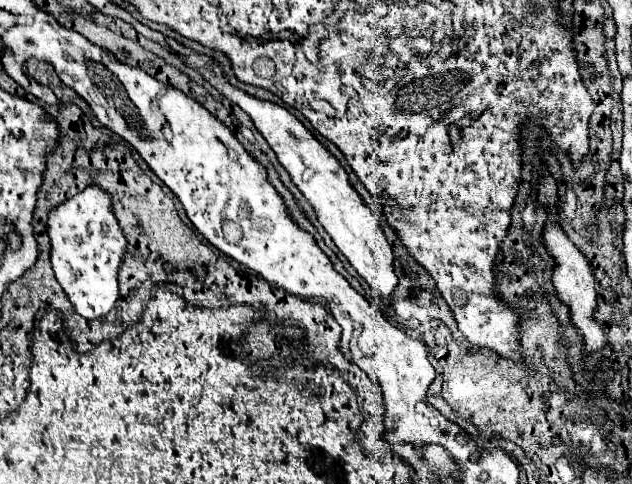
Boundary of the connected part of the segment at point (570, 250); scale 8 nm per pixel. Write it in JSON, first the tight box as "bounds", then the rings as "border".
{"bounds":[543,220,607,354],"border":[[[551,220],[545,224],[543,242],[545,242],[547,250],[551,252],[551,256],[557,260],[557,268],[553,272],[553,284],[557,288],[561,302],[565,302],[569,306],[573,324],[585,338],[585,354],[593,352],[593,350],[601,350],[607,344],[607,340],[605,340],[601,326],[593,320],[593,310],[597,306],[597,292],[595,292],[595,278],[593,278],[589,260],[573,246],[573,242],[569,242],[569,238],[563,234],[563,230],[557,224],[553,224]]]}

